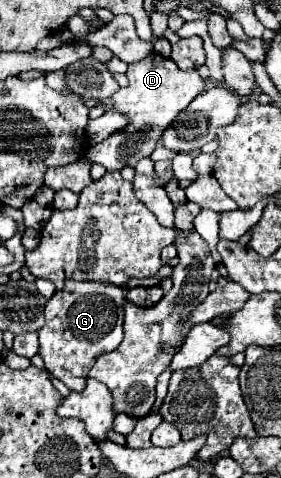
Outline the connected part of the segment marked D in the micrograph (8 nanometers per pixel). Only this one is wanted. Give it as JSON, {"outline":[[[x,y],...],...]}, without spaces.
{"outline":[[[149,54],[145,60],[129,64],[127,70],[129,86],[119,88],[113,94],[113,108],[121,114],[125,114],[131,124],[117,134],[111,134],[107,140],[91,146],[85,154],[89,162],[101,164],[107,168],[107,172],[121,170],[123,166],[135,166],[139,158],[151,156],[155,150],[155,144],[159,142],[161,134],[169,128],[173,118],[189,106],[189,102],[203,92],[203,80],[197,70],[177,70],[175,62],[171,58],[163,58],[159,54]]]}

